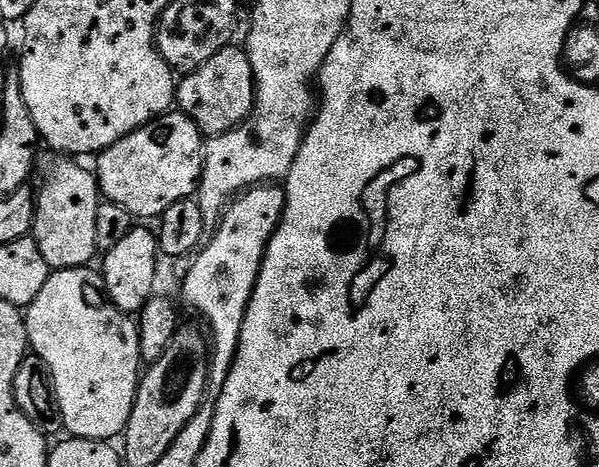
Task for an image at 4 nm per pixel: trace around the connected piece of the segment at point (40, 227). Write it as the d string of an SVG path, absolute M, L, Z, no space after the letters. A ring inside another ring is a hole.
M53 157L39 171L45 184L35 195L37 208L31 237L39 245L39 253L43 253L43 261L47 261L53 271L88 267L94 262L92 259L99 255L95 241L95 217L103 196L97 186L96 174L77 163L80 162L69 157Z

